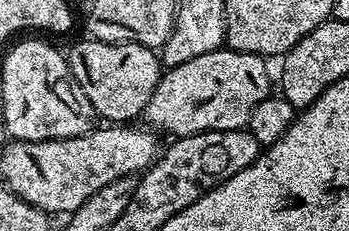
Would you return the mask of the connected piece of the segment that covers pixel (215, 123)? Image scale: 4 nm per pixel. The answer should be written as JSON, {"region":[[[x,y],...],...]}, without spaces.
{"region":[[[223,48],[213,50],[188,64],[169,67],[158,79],[156,90],[144,111],[145,125],[174,138],[187,138],[209,130],[241,130],[260,100],[271,97],[270,70],[261,54],[245,54]]]}

